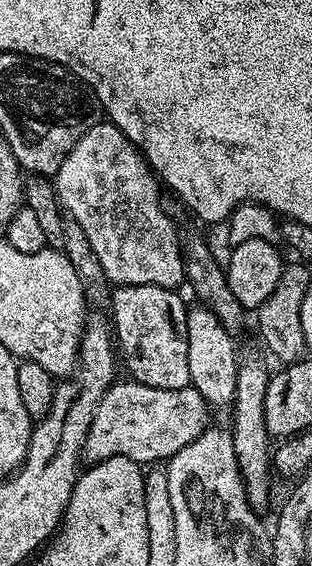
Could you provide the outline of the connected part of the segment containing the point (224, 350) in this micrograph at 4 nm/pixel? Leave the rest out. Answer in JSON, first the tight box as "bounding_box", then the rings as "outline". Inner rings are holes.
{"bounding_box":[184,305,238,407],"outline":[[[193,305],[186,316],[186,332],[184,339],[188,341],[188,359],[190,360],[190,385],[208,401],[209,407],[231,407],[234,400],[234,388],[238,380],[238,353],[233,335],[226,332],[220,318],[214,316],[207,306]]]}

